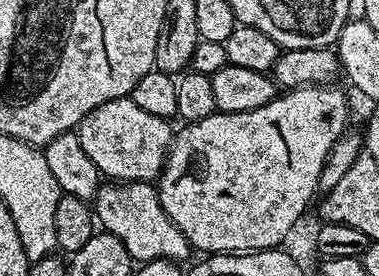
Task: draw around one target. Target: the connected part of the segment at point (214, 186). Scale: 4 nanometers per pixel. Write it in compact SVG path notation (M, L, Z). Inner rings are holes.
M327 84L324 86L299 86L287 89L279 93L268 104L251 110L241 110L231 114L217 113L212 116L204 116L204 120L185 123L182 131L175 133L170 140L170 151L166 154L166 163L162 166L162 172L156 179L156 202L157 205L168 212L172 224L184 232L191 247L195 251L206 250L207 255L224 254L227 252L253 252L256 250L273 250L283 245L282 241L294 230L294 225L302 218L302 213L310 206L314 194L319 193L318 181L320 172L324 168L324 160L332 151L332 146L340 140L342 134L348 130L346 121L350 118L350 106L346 98L337 90L337 85Z

